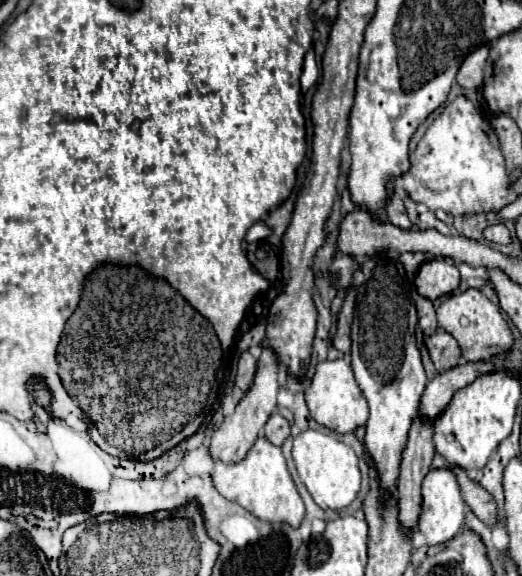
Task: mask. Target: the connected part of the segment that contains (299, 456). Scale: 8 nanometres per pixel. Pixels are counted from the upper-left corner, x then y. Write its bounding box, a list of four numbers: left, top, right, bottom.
[292,430,360,510]

